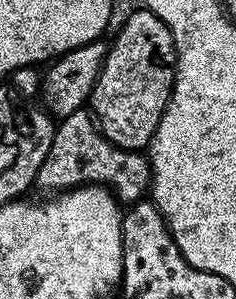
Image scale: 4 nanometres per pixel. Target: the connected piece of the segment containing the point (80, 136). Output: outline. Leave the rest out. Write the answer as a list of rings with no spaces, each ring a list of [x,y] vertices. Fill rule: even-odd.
[[[81,109],[56,123],[54,141],[46,161],[36,174],[35,186],[41,187],[44,193],[70,191],[73,187],[99,185],[107,187],[121,204],[131,205],[145,198],[152,181],[152,165],[147,154],[140,151],[127,151],[116,147],[100,131],[91,110]]]

